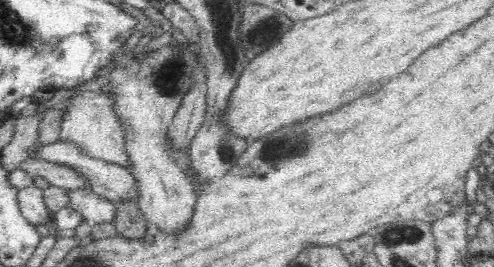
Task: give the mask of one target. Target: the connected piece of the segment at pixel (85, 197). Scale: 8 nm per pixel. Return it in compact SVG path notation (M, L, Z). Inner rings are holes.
M92 189L69 190L69 194L71 194L69 205L73 206L90 226L97 223L114 223L117 206L110 199L95 193Z

